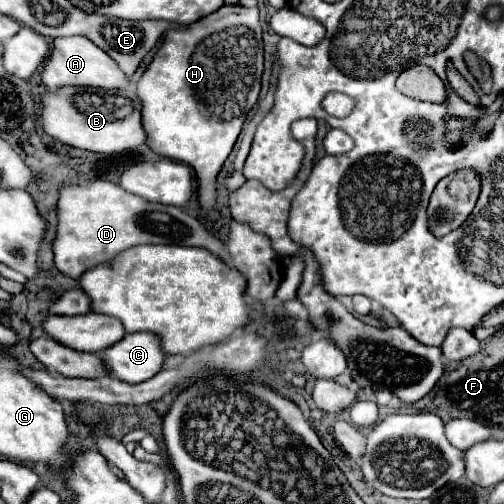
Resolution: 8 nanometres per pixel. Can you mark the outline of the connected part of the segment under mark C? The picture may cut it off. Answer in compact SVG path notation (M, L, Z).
M153 332L127 334L121 342L101 352L111 376L129 384L139 384L153 378L165 362L161 338Z

